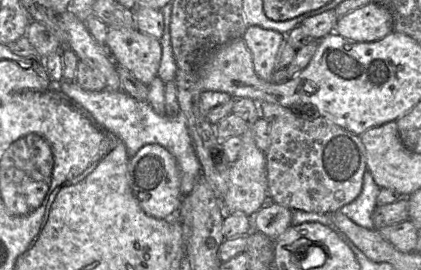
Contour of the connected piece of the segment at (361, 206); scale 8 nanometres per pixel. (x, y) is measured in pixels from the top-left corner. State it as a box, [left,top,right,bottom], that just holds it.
[339,170,380,229]

